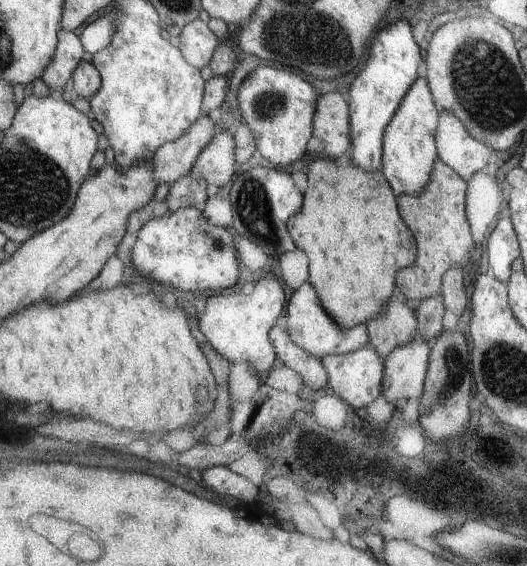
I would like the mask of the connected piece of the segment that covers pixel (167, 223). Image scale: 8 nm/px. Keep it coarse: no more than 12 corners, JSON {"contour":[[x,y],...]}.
{"contour":[[197,208],[137,232],[130,262],[155,288],[237,281],[231,235]]}

